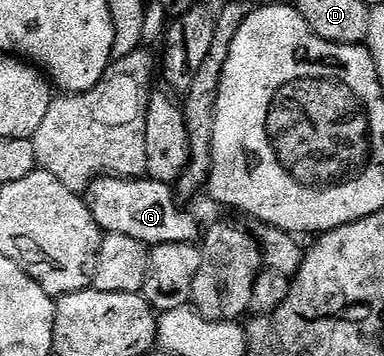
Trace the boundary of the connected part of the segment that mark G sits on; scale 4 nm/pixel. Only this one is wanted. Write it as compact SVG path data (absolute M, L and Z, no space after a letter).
M93 178L86 187L86 201L94 220L104 234L131 236L133 240L145 242L148 247L174 244L175 242L195 243L201 237L202 226L188 210L179 206L178 195L169 183L156 182L153 178Z

